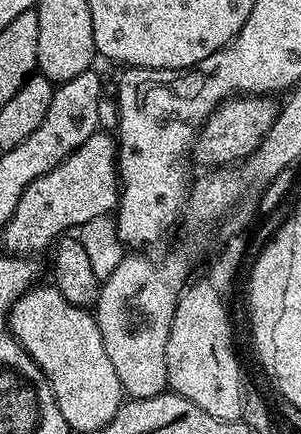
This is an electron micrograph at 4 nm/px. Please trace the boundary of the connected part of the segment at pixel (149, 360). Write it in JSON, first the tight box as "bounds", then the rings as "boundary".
{"bounds":[96,253,184,399],"boundary":[[[130,253],[116,265],[116,269],[101,284],[96,302],[96,318],[100,333],[103,335],[104,348],[108,358],[116,369],[123,392],[130,399],[151,399],[167,390],[168,365],[166,364],[166,346],[174,320],[174,309],[178,305],[178,296],[183,290],[184,283],[174,285],[134,285],[134,277],[138,275],[154,275],[156,261],[145,259],[142,253]]]}

